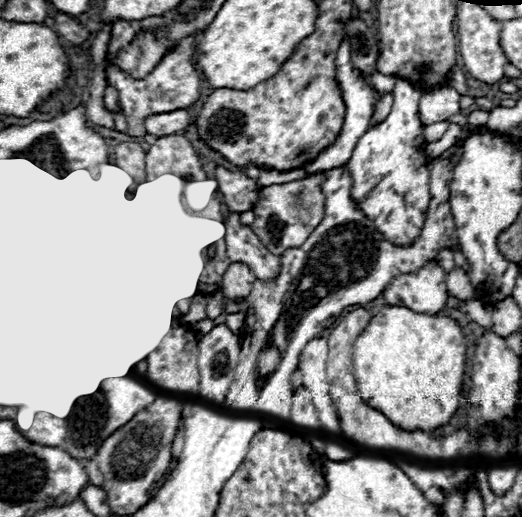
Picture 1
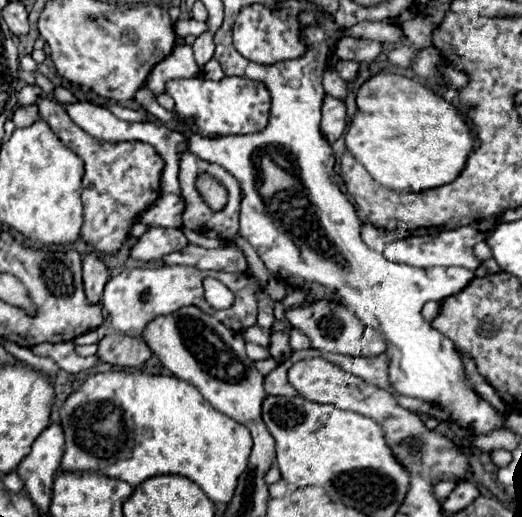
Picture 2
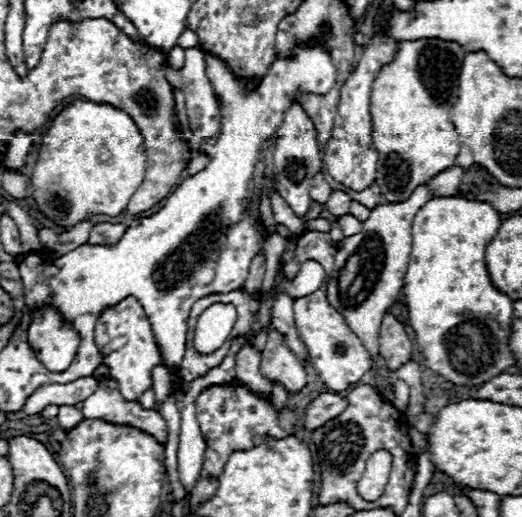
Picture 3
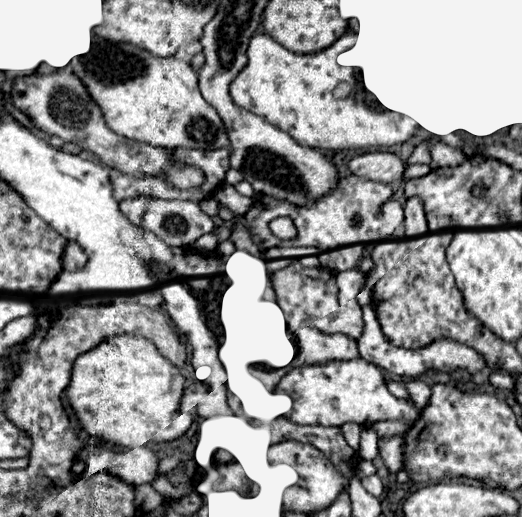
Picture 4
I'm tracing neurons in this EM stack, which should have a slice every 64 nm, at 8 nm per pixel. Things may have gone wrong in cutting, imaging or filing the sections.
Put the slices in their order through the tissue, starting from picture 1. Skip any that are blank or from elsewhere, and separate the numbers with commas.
1, 4, 2, 3

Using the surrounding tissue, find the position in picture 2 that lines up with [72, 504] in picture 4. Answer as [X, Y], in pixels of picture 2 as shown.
[493, 38]

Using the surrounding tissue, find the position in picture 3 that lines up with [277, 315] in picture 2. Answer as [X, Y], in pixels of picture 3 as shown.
[307, 219]

